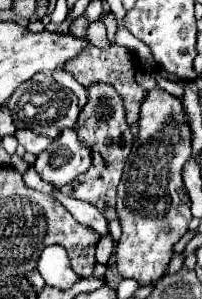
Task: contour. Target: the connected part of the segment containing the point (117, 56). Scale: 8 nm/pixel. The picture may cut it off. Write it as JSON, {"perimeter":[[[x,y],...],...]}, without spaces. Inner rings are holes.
{"perimeter":[[[91,43],[81,51],[81,55],[73,57],[73,61],[67,61],[63,65],[63,69],[67,73],[71,73],[83,87],[91,87],[95,83],[105,83],[105,85],[115,85],[117,93],[121,95],[123,99],[123,105],[125,105],[125,119],[129,121],[129,127],[133,127],[137,123],[137,117],[139,117],[139,107],[141,107],[141,101],[145,97],[145,89],[135,81],[135,69],[137,67],[137,61],[135,61],[135,55],[127,49],[127,47],[121,47],[117,43],[111,43],[107,49],[97,49],[93,47]]]}

